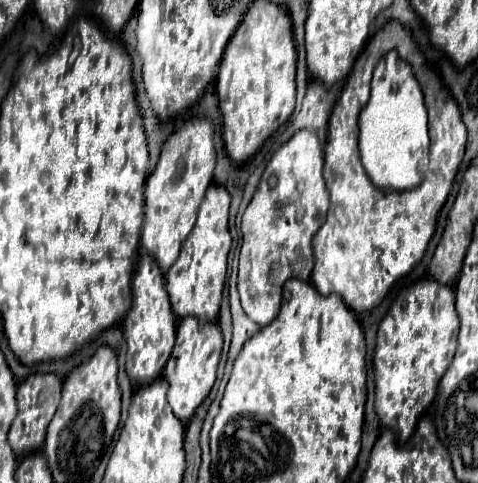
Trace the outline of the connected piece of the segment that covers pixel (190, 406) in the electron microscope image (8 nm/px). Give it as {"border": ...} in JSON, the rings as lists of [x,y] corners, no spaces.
{"border":[[[195,315],[179,319],[177,343],[165,365],[165,379],[169,383],[169,397],[167,397],[169,405],[183,423],[187,423],[191,419],[195,409],[209,395],[209,391],[215,383],[221,349],[223,349],[223,335],[215,321],[209,321],[205,317],[195,317]]]}

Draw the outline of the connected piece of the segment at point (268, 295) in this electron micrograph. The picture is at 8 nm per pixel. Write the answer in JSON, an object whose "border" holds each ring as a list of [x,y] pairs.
{"border":[[[301,129],[267,163],[257,191],[241,219],[241,253],[237,291],[241,307],[259,327],[269,325],[281,307],[281,291],[287,279],[309,281],[313,259],[309,239],[325,221],[329,195],[323,181],[323,143],[315,131]]]}

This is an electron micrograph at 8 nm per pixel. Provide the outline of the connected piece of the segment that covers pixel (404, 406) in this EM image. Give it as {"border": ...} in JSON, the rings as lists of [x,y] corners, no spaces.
{"border":[[[421,279],[409,289],[401,291],[395,301],[391,303],[387,315],[379,323],[377,331],[377,345],[375,345],[375,355],[373,355],[373,365],[375,365],[375,411],[385,427],[389,427],[399,443],[405,443],[409,435],[413,435],[417,419],[421,413],[431,405],[437,383],[441,375],[447,371],[455,347],[457,347],[457,331],[459,331],[459,319],[457,311],[453,307],[453,287],[451,285],[441,285],[435,279]]]}

